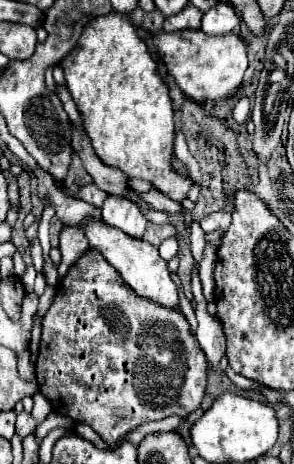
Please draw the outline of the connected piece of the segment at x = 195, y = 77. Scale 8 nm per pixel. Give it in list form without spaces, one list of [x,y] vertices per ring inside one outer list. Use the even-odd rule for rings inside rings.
[[[188,29],[188,31],[176,31],[176,33],[152,33],[152,45],[158,59],[166,65],[168,75],[174,79],[174,83],[182,89],[184,95],[192,97],[194,101],[220,101],[228,95],[232,95],[242,79],[244,71],[248,69],[248,55],[246,55],[246,43],[240,35],[228,33],[228,35],[204,35],[200,29]]]

